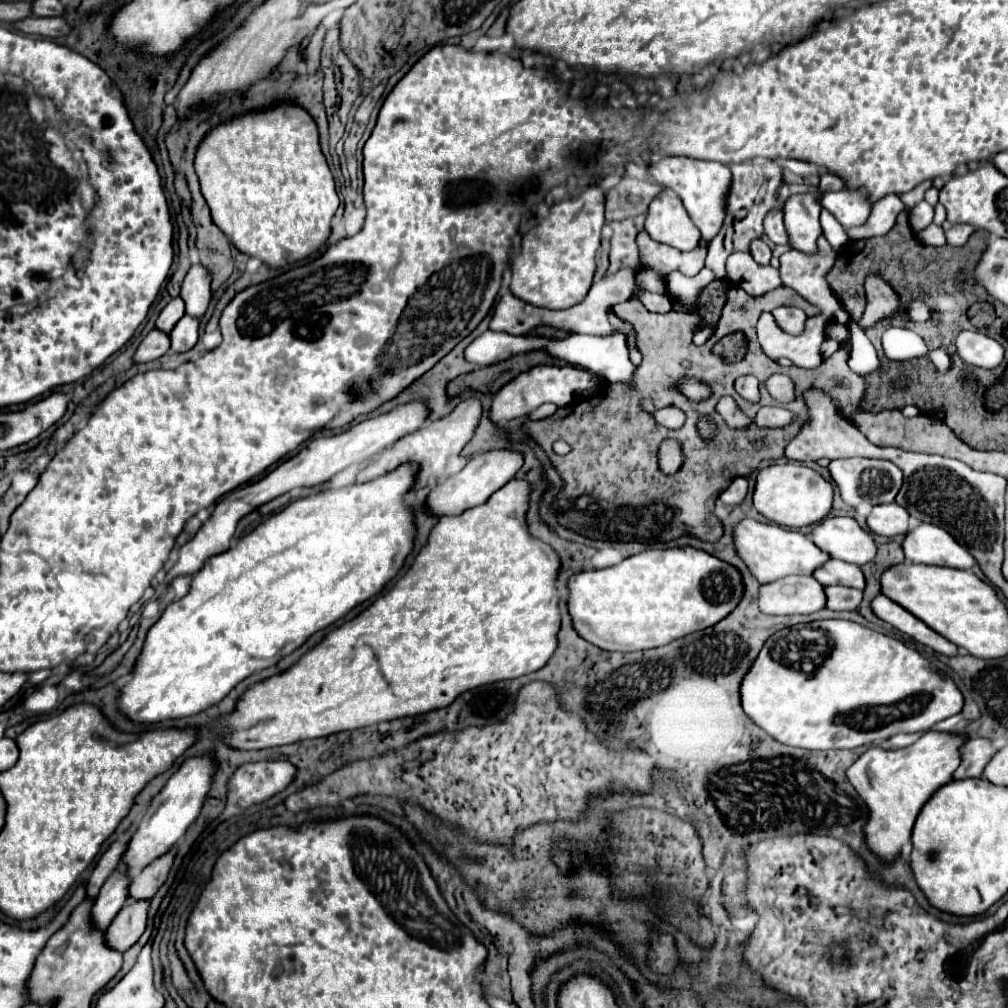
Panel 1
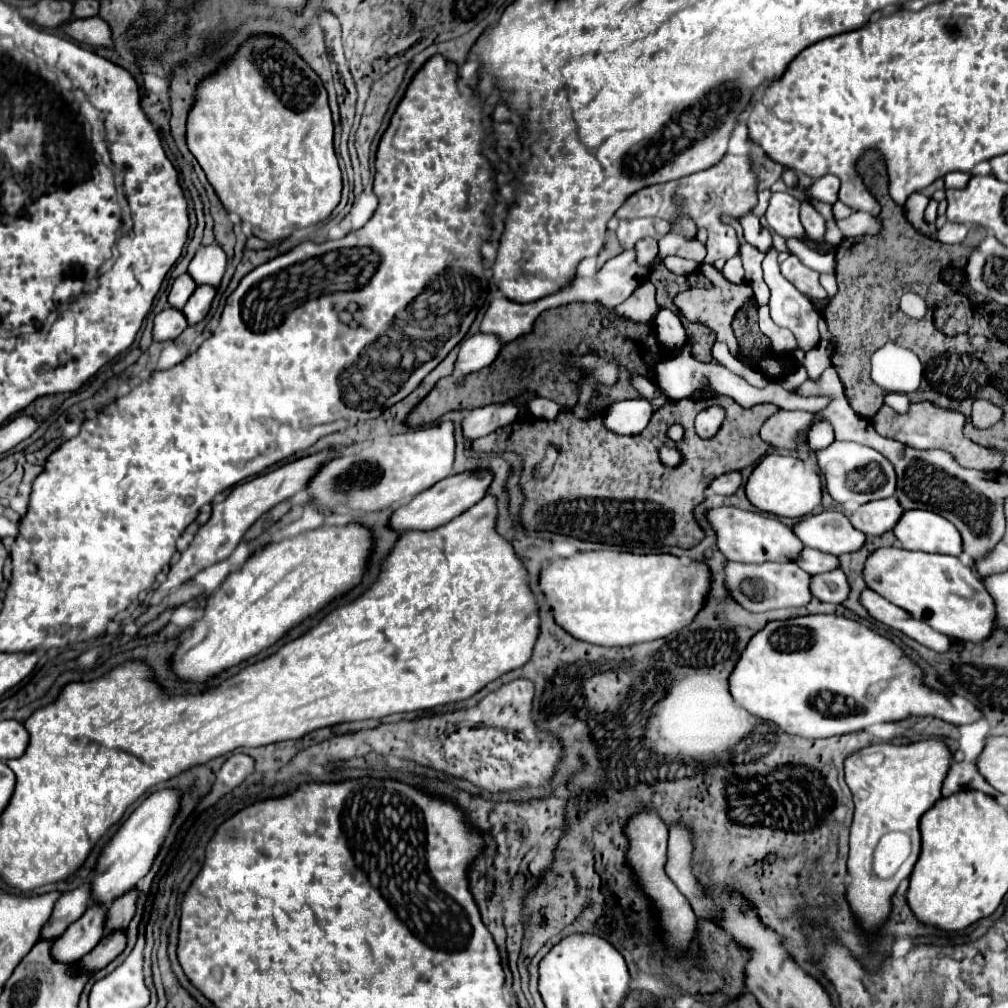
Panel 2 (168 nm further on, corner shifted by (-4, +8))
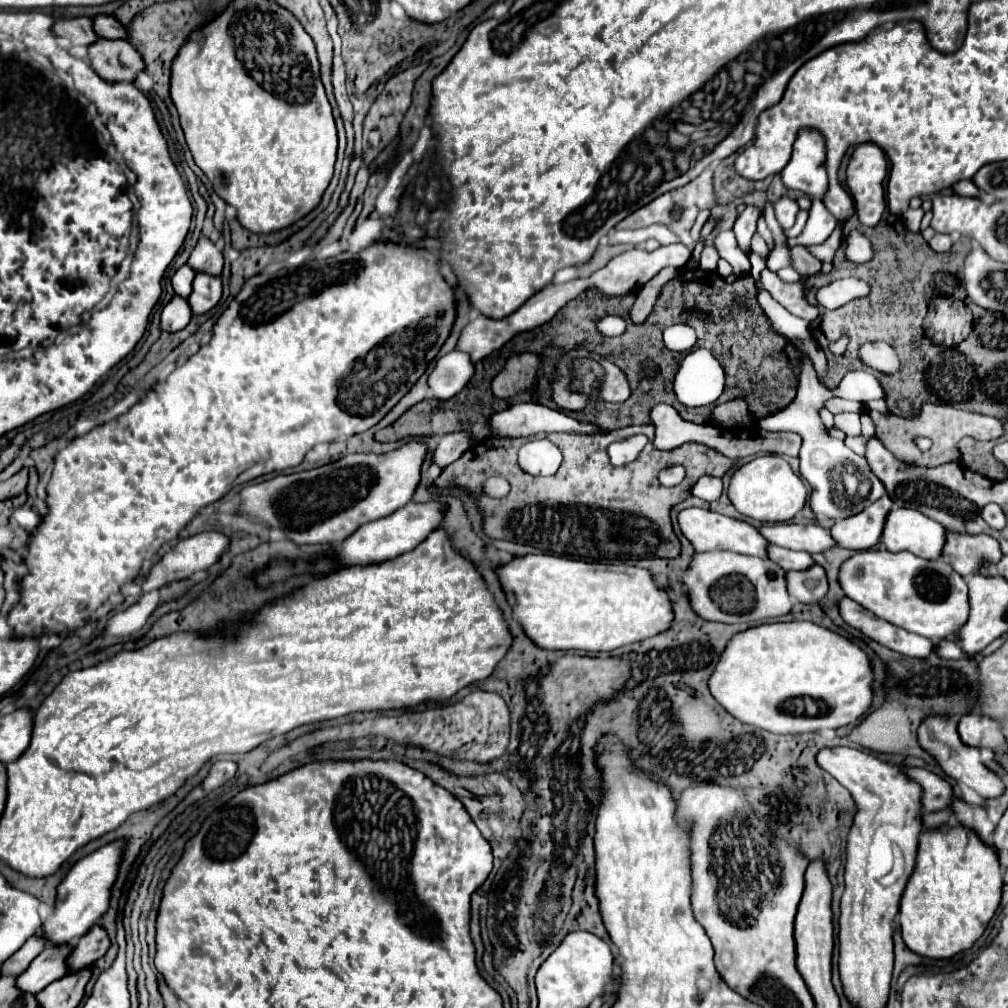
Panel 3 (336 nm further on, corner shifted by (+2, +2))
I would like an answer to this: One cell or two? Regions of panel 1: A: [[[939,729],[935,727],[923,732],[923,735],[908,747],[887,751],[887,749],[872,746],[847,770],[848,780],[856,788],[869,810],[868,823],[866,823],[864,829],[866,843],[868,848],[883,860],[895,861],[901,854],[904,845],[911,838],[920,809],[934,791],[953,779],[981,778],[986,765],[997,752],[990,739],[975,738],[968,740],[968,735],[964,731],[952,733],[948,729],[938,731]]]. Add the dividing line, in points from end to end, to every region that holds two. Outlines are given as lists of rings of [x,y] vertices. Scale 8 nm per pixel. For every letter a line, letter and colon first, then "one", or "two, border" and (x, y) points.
A: two, border (969, 740), (962, 747), (961, 759), (953, 771), (953, 778)

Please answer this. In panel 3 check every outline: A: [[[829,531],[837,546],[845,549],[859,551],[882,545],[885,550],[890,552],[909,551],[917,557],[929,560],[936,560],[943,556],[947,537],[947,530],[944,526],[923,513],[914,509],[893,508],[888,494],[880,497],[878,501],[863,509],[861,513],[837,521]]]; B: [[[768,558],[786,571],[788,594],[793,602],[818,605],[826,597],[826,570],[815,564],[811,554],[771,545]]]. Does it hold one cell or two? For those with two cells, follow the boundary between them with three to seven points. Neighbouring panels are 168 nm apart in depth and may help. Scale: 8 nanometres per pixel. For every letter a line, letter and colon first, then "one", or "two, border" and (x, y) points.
A: two, border (893, 508), (885, 517), (880, 544)
B: two, border (814, 564), (806, 569), (788, 570), (786, 572)

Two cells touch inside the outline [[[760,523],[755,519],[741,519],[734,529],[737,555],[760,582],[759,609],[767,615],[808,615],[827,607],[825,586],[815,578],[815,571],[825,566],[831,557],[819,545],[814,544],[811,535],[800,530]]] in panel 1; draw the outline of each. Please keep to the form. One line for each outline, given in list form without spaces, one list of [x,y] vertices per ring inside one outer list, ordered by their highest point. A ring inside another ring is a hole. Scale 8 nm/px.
[[[753,518],[741,519],[733,531],[737,555],[760,584],[772,583],[790,575],[815,576],[815,571],[833,558],[819,545],[814,544],[811,535],[776,524],[760,523]]]
[[[790,575],[761,584],[759,609],[767,615],[808,615],[827,607],[825,586],[815,576]]]

